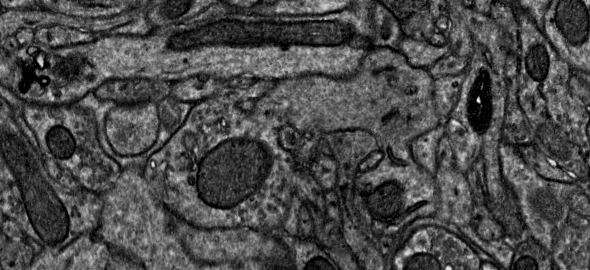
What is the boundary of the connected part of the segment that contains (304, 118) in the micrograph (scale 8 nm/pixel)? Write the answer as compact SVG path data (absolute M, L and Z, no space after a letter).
M372 47L363 58L358 71L351 77L333 78L322 74L307 74L299 77L285 78L277 80L274 88L272 88L267 94L269 94L275 101L279 102L285 107L285 109L287 110L289 124L301 133L312 127L319 128L323 133L340 130L362 129L370 132L377 138L380 145L380 151L383 154L382 160L375 168L366 172L359 172L354 180L354 206L365 219L366 223L370 226L371 231L377 238L380 238L382 236L399 235L399 233L415 219L435 215L439 204L435 177L415 162L410 149L411 142L415 138L434 129L444 120L441 119L436 112L433 98L434 78L429 74L427 70L412 67L408 63L406 57L400 51L395 51L388 47Z

